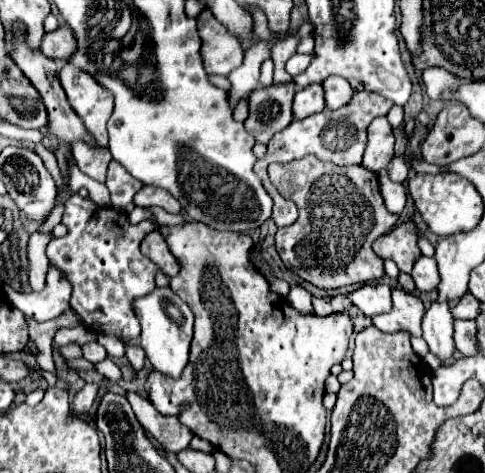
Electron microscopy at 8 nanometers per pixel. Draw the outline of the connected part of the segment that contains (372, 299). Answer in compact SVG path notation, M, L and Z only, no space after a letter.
M368 282L354 292L348 294L350 302L364 314L364 316L376 316L382 312L388 312L392 308L390 302L392 288L382 282Z

